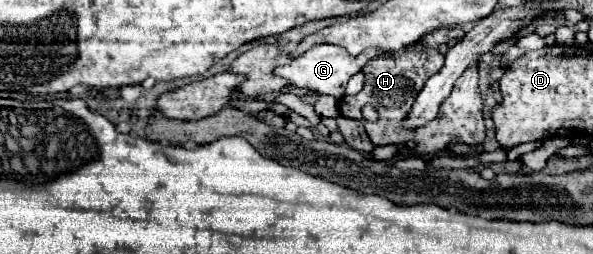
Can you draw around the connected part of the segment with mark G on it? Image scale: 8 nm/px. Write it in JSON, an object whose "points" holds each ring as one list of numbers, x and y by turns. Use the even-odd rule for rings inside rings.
{"points":[[327,43,325,45,313,45,307,53,295,57,289,65,277,67,275,69,275,75,287,79,291,87,309,89,309,91,317,91,317,93,325,93,325,95,333,95,333,97,341,99,343,97,343,91,347,87,347,81,355,73,359,73,365,67,365,63,369,59,373,59,377,53,379,53,377,49,367,49,361,55,353,57,347,51,343,51,341,47,335,47,335,45,327,45]]}

